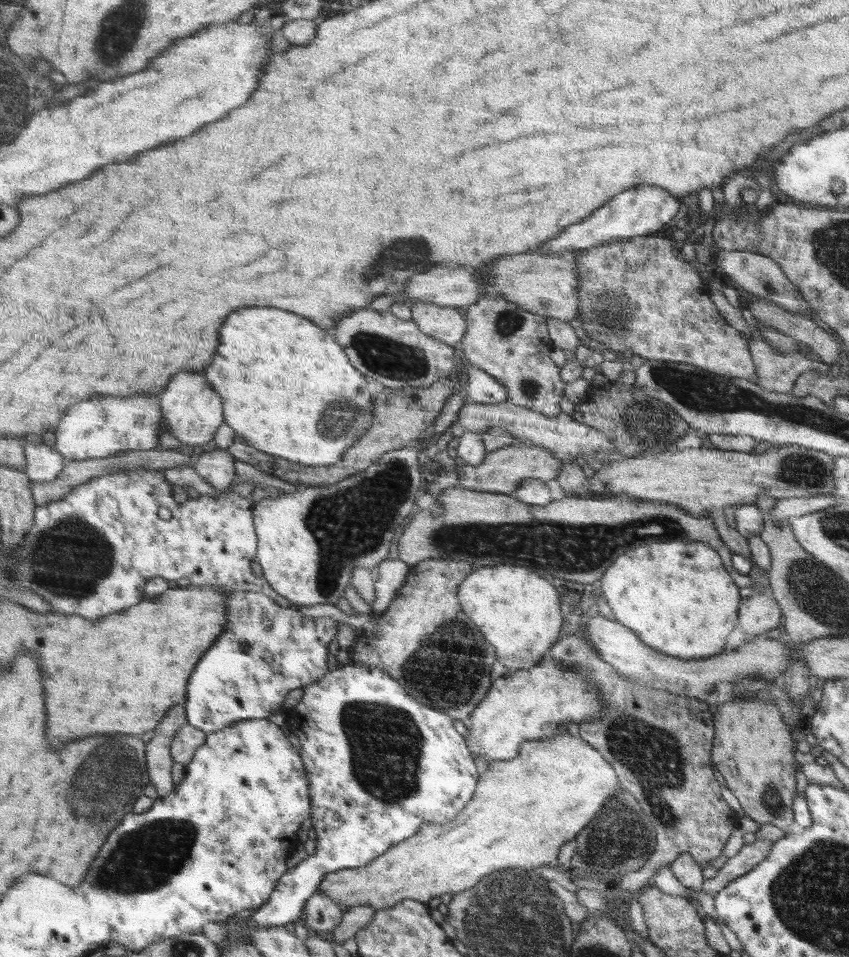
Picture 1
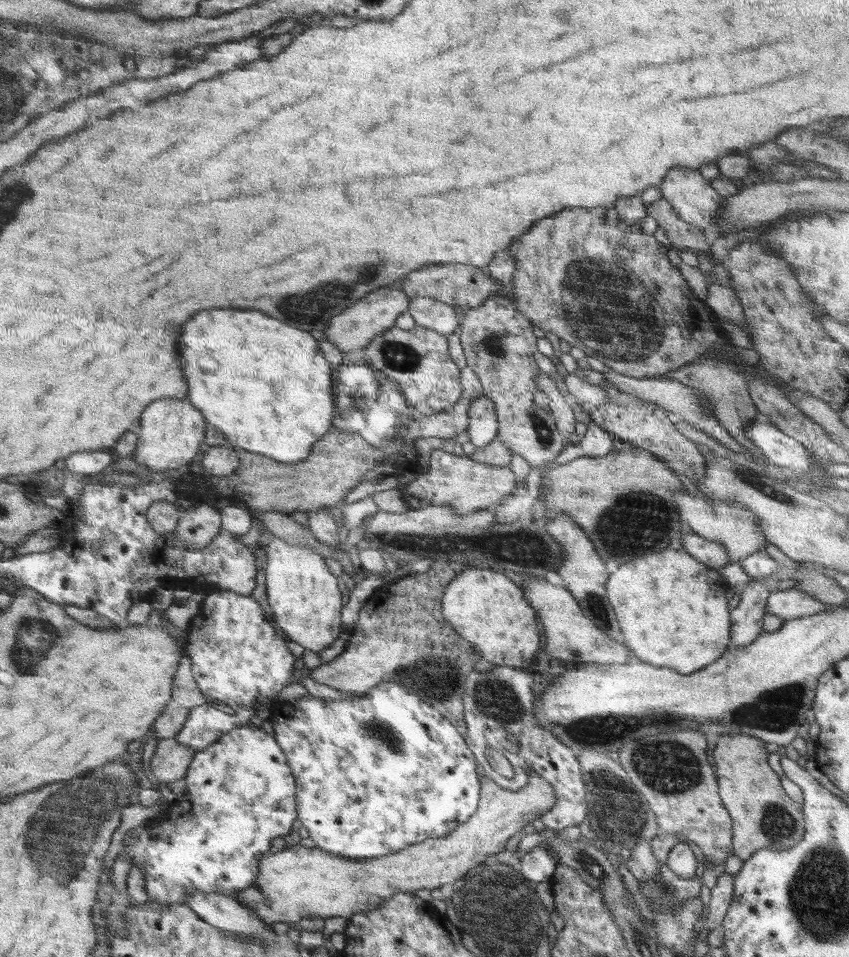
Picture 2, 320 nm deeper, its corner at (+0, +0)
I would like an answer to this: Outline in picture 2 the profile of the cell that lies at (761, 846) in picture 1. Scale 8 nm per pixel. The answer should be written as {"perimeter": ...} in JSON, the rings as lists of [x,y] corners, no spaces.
{"perimeter":[[[722,873],[718,877],[716,887],[711,888],[711,899],[708,904],[708,930],[721,927],[724,915],[728,912],[731,900],[733,899],[734,875]]]}

